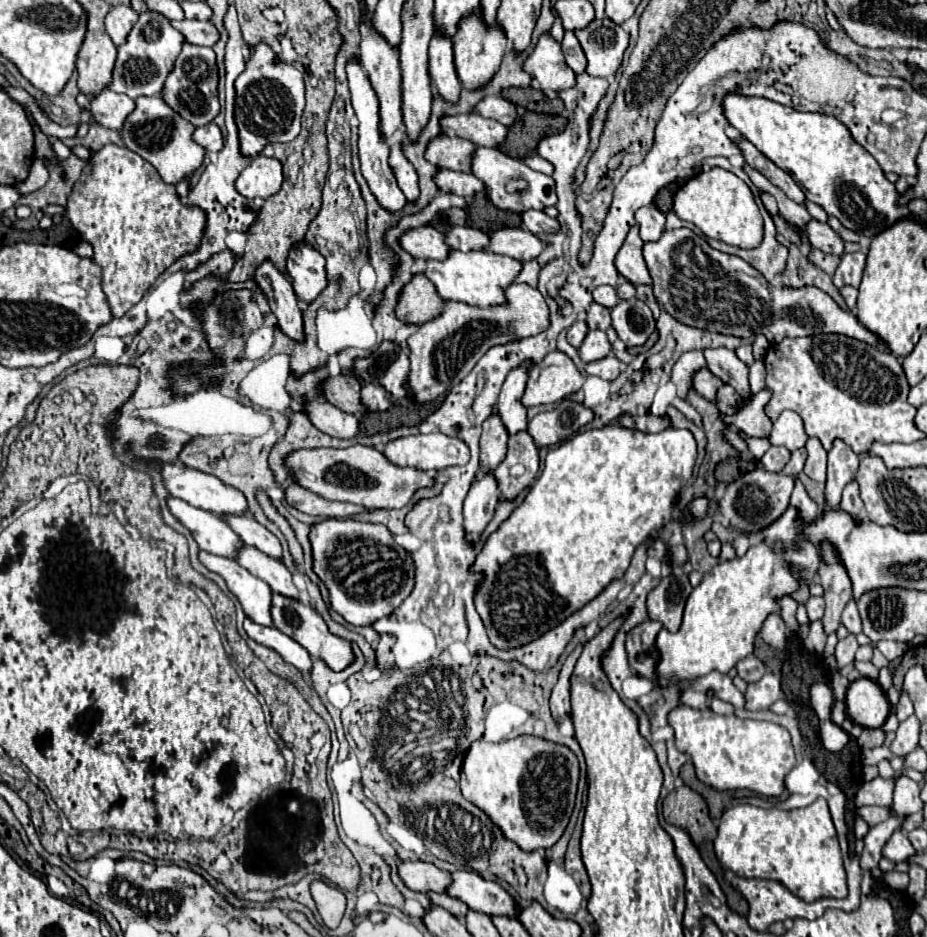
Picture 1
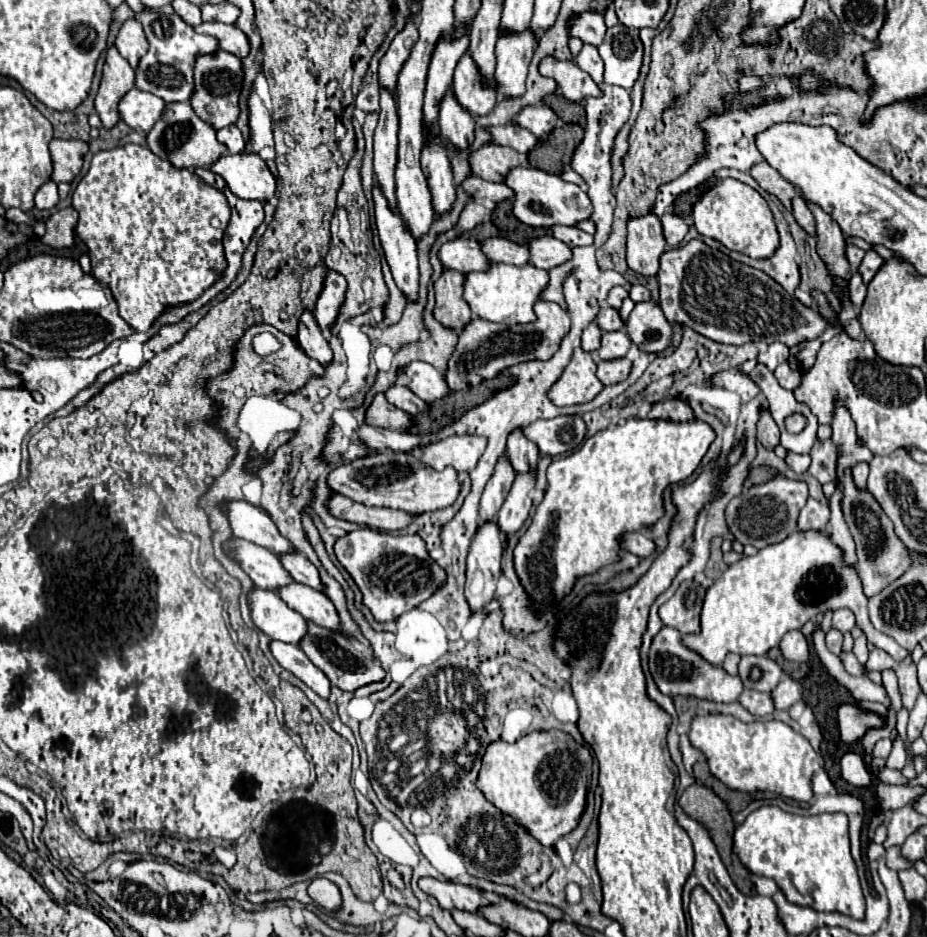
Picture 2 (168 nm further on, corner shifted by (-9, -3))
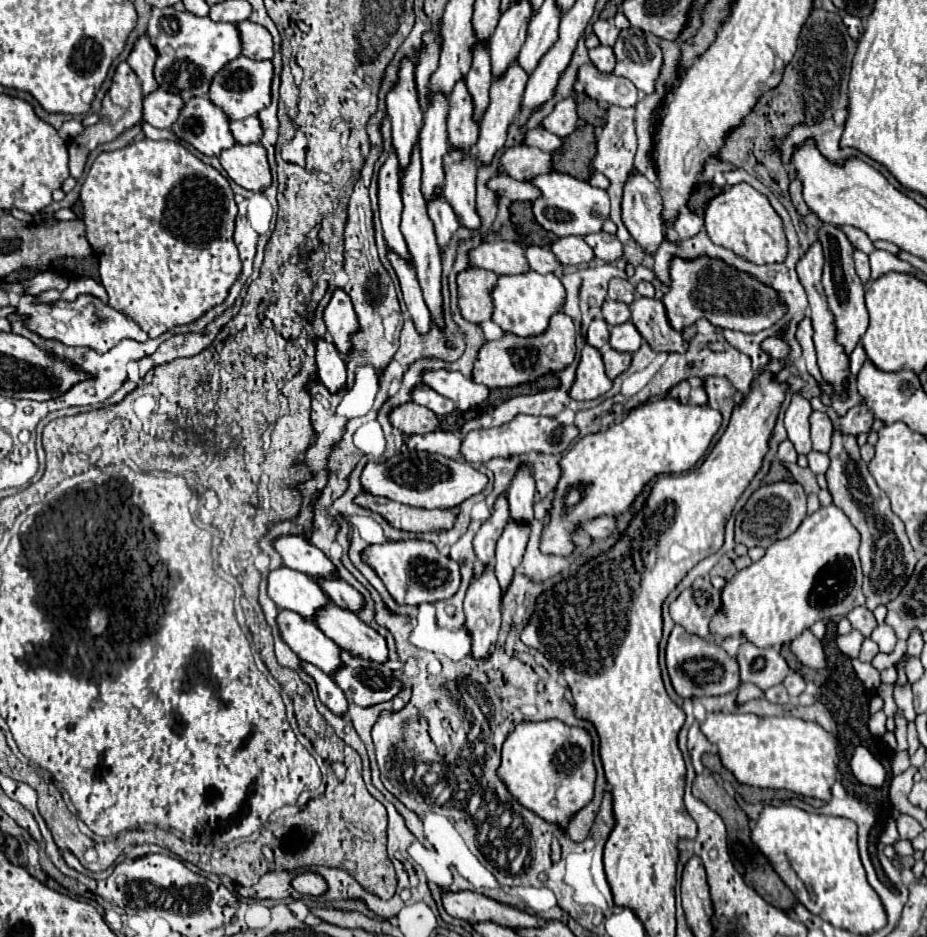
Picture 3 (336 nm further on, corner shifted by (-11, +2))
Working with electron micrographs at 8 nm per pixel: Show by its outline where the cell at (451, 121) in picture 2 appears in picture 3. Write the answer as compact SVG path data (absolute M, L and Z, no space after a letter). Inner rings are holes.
M452 150L444 158L444 198L452 206L460 226L478 230L482 220L476 212L476 158L472 152L468 152L468 162L456 162L456 158L460 158L460 154L452 154Z

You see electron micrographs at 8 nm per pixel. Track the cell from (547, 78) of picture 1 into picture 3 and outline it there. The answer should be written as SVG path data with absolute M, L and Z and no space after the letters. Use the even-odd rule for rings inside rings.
M594 64L582 66L578 74L578 82L586 84L586 94L600 102L604 108L608 106L636 106L638 102L638 90L636 86L620 76L600 72Z

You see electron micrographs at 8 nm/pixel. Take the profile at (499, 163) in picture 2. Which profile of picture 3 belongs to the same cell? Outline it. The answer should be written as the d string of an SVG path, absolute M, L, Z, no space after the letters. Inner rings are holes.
M512 146L502 156L502 166L508 176L516 180L532 180L540 174L552 172L552 154L532 146Z

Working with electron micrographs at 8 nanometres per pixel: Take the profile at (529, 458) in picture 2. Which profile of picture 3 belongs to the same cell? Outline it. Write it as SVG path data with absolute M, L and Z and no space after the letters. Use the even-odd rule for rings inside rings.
M526 464L520 466L512 486L508 490L508 506L510 506L510 520L516 524L532 524L532 498L534 498L534 476Z

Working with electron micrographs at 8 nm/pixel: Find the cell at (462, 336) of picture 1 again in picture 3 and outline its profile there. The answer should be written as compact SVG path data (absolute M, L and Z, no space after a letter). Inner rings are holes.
M564 312L554 314L548 330L540 338L516 338L514 334L504 334L500 340L488 340L478 352L474 364L474 382L484 384L488 388L514 388L520 384L536 382L546 374L554 374L564 370L574 362L576 344L574 344L574 324L572 318Z

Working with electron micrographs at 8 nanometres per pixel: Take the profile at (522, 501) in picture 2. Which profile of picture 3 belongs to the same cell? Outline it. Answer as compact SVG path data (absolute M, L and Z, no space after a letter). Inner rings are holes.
M508 522L504 534L500 536L500 542L496 546L496 560L494 560L494 574L502 588L502 592L508 590L512 576L522 562L522 554L528 542L530 528L528 526L516 526L516 522Z

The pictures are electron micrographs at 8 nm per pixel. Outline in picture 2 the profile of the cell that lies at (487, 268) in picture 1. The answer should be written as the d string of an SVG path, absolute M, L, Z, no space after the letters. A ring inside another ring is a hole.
M490 263L486 271L466 273L464 279L464 301L470 305L472 313L486 321L496 323L532 323L536 319L532 305L538 301L542 287L548 283L548 271L542 271L534 265L506 265Z

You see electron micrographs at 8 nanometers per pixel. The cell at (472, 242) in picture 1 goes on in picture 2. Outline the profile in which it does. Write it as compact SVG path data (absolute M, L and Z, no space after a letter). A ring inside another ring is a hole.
M488 237L480 243L482 253L496 263L508 263L508 265L526 265L528 261L528 247L512 243L504 237Z

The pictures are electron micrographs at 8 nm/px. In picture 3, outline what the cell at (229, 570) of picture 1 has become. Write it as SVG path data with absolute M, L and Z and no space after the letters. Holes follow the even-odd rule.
M280 610L278 626L282 640L298 654L300 660L314 664L328 676L334 676L344 666L340 660L340 648L330 638L326 638L316 624L304 622L300 614Z

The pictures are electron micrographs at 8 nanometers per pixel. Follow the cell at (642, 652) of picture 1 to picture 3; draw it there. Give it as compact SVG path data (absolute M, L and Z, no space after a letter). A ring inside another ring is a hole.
M674 626L668 646L666 646L666 666L672 680L674 690L682 698L700 698L700 696L720 696L736 690L740 684L738 662L736 658L728 656L718 644L704 640L686 632L682 626Z

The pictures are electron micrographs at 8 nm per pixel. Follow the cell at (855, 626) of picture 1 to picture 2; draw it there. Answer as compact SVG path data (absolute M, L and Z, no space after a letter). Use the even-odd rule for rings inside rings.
M794 531L784 541L766 545L756 555L744 555L730 565L706 591L700 613L700 633L684 635L682 641L710 665L722 665L730 651L738 655L766 655L780 643L786 631L800 629L818 613L840 607L848 607L856 615L856 625L864 631L868 641L874 643L874 647L884 649L896 663L908 655L908 651L894 643L894 639L872 627L868 599L862 591L858 573L842 563L842 551L830 543L828 533Z

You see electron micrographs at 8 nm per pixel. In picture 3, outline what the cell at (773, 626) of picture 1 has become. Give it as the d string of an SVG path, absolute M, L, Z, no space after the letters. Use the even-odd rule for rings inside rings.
M804 630L804 634L800 634L800 638L796 638L792 642L790 650L796 654L796 658L804 666L814 668L814 670L826 668L826 656L824 656L822 642L810 630Z

